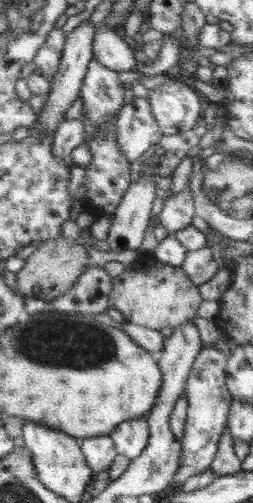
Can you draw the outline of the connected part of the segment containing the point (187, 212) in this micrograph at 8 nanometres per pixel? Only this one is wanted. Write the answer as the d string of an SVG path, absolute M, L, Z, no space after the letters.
M186 188L175 193L164 200L162 210L157 216L169 234L191 226L196 217L193 194Z

